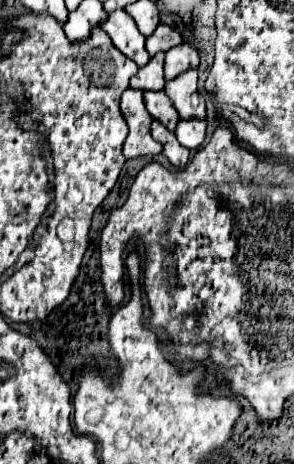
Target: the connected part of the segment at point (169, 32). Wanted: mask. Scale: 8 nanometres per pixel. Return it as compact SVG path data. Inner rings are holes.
M159 23L159 27L147 37L145 47L147 47L147 51L149 51L151 55L155 55L155 53L159 53L159 51L169 51L171 47L181 45L181 43L183 43L183 39L181 39L181 35L179 35L175 29L171 29L171 27L165 25L165 23Z

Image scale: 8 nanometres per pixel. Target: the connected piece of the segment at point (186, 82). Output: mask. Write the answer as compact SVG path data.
M189 69L165 83L165 93L171 95L181 119L205 119L205 99L197 91L197 69Z

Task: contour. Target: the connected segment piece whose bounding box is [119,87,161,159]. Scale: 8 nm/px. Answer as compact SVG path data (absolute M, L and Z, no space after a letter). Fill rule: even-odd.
M127 87L119 101L121 113L129 125L129 135L123 143L123 155L127 159L141 157L141 155L157 155L161 153L161 143L153 141L149 133L149 125L153 117L149 117L149 111L145 109L143 91Z

